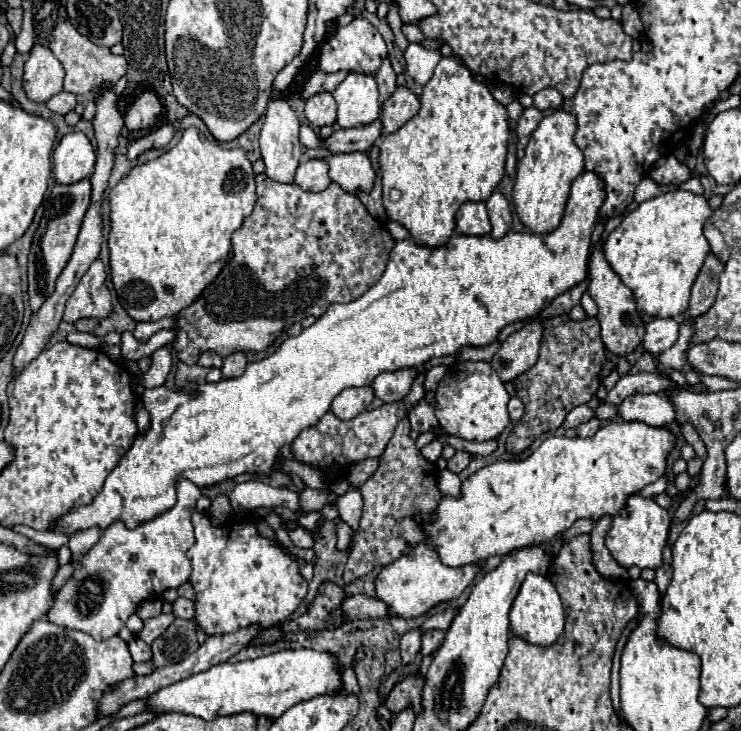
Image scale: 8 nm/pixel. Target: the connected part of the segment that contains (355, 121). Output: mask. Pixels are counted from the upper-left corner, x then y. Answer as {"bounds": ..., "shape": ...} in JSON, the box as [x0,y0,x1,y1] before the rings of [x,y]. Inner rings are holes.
{"bounds":[332,74,380,128],"shape":[[[348,74],[332,92],[338,104],[336,122],[340,128],[372,124],[380,116],[380,100],[374,76]]]}

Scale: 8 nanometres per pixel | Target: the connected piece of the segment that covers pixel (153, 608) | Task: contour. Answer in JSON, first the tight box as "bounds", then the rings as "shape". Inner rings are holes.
{"bounds":[136,598,162,620],"shape":[[[154,598],[154,600],[146,600],[144,604],[140,604],[140,608],[136,610],[136,614],[142,618],[142,620],[148,620],[148,618],[154,618],[154,616],[160,616],[162,614],[162,598]]]}

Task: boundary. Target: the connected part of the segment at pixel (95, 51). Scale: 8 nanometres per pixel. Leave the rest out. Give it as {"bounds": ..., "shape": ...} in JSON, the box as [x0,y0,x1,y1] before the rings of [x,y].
{"bounds":[50,22,126,94],"shape":[[[58,22],[50,34],[50,50],[64,66],[64,90],[72,94],[88,94],[100,84],[116,84],[126,74],[126,58],[110,54],[108,48],[92,44],[89,38],[78,34],[70,22]]]}

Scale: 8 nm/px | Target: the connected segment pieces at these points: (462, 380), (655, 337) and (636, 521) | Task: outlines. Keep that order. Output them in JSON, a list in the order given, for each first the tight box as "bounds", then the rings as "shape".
[{"bounds":[434,360,510,440],"shape":[[[460,360],[446,370],[446,376],[438,382],[434,394],[434,410],[440,422],[440,428],[452,436],[464,440],[492,440],[496,438],[510,422],[506,406],[508,392],[504,382],[498,378],[494,368],[488,362],[472,362]]]},{"bounds":[642,318,678,354],"shape":[[[654,318],[646,324],[642,346],[652,354],[666,352],[678,338],[678,322],[672,318]]]},{"bounds":[606,496,670,570],"shape":[[[632,496],[626,504],[628,516],[616,516],[612,520],[612,526],[606,536],[606,548],[614,556],[614,560],[624,566],[638,566],[640,570],[644,568],[660,568],[662,566],[662,550],[668,538],[668,528],[670,528],[670,514],[660,508],[652,498],[642,498],[642,496]]]}]

